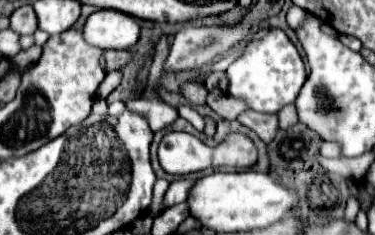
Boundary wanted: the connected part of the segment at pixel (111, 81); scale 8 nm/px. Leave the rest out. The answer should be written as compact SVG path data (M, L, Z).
M110 71L110 73L106 73L106 79L98 87L98 97L106 99L120 85L120 81L122 81L122 71Z

